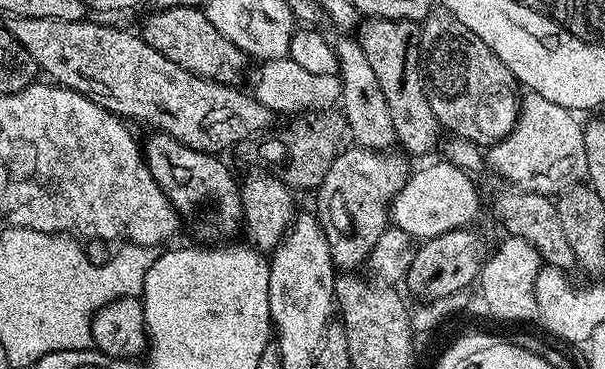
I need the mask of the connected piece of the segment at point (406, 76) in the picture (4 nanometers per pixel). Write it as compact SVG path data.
M374 16L360 21L357 27L361 48L377 76L377 84L381 84L381 92L385 92L389 116L393 116L396 143L411 156L433 153L439 146L441 133L437 116L427 99L427 87L419 56L420 29L418 22Z

